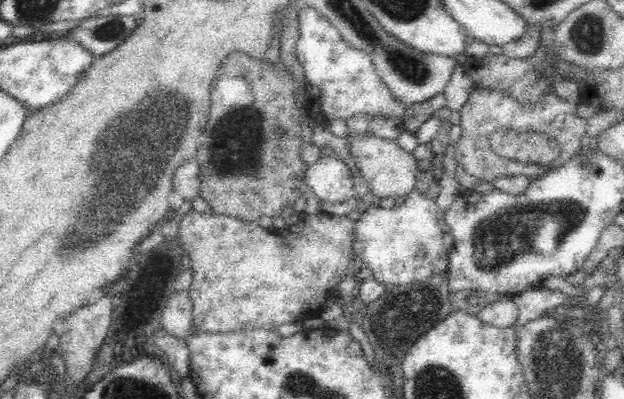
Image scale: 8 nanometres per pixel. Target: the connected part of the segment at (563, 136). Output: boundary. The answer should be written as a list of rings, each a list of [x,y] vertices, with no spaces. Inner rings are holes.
[[[473,89],[468,96],[466,103],[459,110],[460,124],[462,133],[459,140],[454,146],[454,158],[463,169],[473,175],[478,180],[491,182],[498,175],[525,175],[526,177],[536,177],[546,173],[549,167],[560,167],[564,165],[578,149],[580,149],[580,139],[586,135],[586,123],[584,119],[577,116],[576,105],[571,105],[564,101],[558,95],[552,94],[546,97],[538,106],[531,107],[528,104],[516,102],[510,96],[502,94],[492,89]],[[499,128],[508,128],[512,130],[546,132],[548,135],[555,137],[560,146],[560,155],[553,159],[550,165],[540,167],[534,163],[517,162],[500,157],[488,143],[490,133]]]

